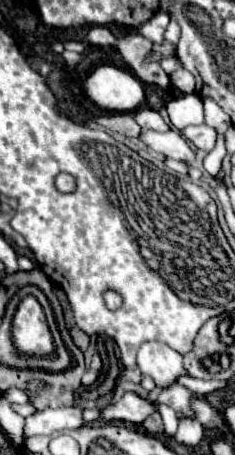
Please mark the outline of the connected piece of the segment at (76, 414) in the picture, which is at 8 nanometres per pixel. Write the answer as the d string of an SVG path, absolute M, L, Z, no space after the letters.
M62 407L62 409L46 409L36 411L26 417L24 423L24 437L34 435L52 435L62 429L76 429L82 427L82 411L78 407Z

